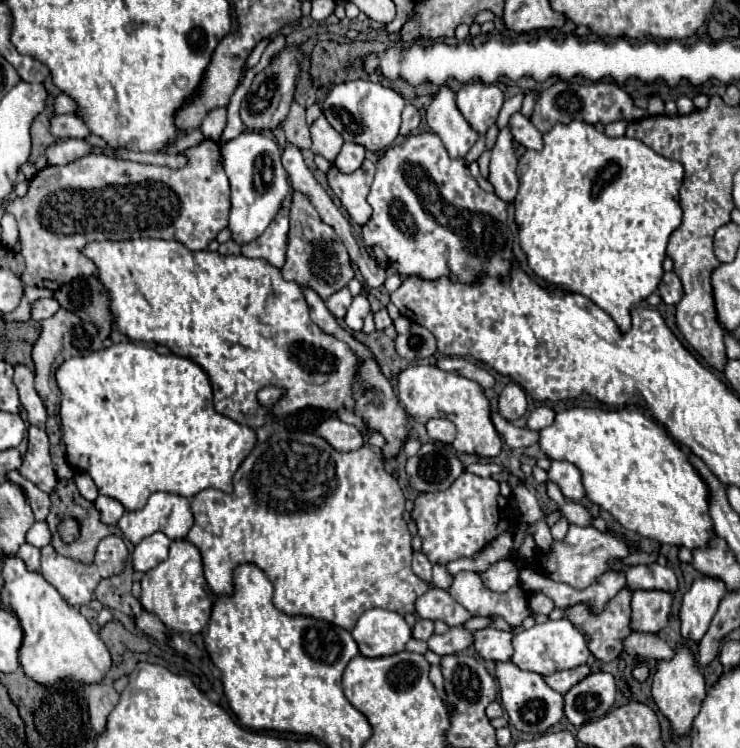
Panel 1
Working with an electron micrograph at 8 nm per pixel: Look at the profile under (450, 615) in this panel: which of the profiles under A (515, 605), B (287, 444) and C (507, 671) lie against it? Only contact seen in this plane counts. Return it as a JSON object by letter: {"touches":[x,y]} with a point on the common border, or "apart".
{"A":{"touches":[460,603]},"B":{"touches":[418,597]},"C":"apart"}

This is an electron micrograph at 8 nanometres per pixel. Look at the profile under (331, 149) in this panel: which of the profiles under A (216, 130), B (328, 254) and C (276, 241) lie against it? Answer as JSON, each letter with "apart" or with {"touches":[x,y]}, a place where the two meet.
{"A":"apart","B":"apart","C":"apart"}

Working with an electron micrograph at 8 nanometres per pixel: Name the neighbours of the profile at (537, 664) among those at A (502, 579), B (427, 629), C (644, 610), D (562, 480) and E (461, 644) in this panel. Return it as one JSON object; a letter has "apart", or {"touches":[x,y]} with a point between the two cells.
{"A":"apart","B":"apart","C":"apart","D":"apart","E":"apart"}

